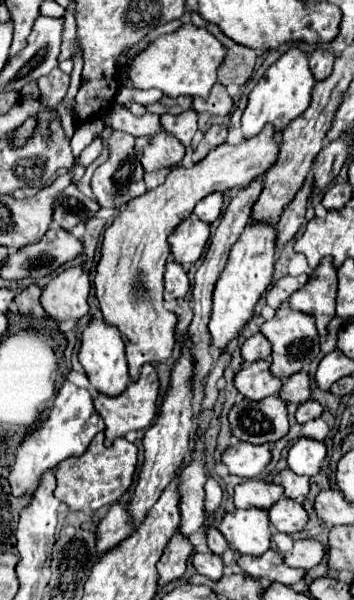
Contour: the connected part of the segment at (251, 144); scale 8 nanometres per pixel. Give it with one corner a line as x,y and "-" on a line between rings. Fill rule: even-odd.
266,127
256,139
246,139
238,145
224,143
212,149
200,163
188,169
172,169
162,185
132,199
132,203
128,203
106,229
100,251
102,257
96,265
94,289
104,321
116,327
122,335
132,383
140,377
142,365
166,361
176,345
178,317
164,307
162,299
164,265
170,257
168,237
192,215
196,203
206,195
228,191
232,187
246,187
252,179
266,173
276,161
278,149
280,143
272,135
272,127

